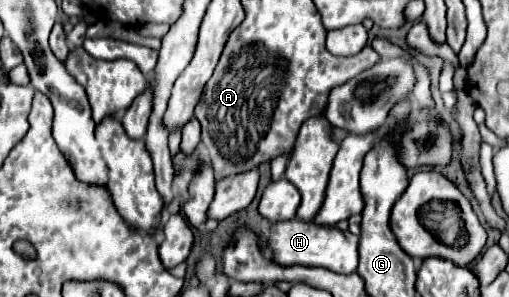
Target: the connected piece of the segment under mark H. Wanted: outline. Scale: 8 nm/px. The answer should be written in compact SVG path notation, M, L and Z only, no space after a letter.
M287 220L287 222L275 222L269 228L269 246L273 252L273 260L279 266L321 266L335 272L351 274L357 270L357 242L359 238L355 234L341 232L335 226L319 226L313 222L303 220Z

